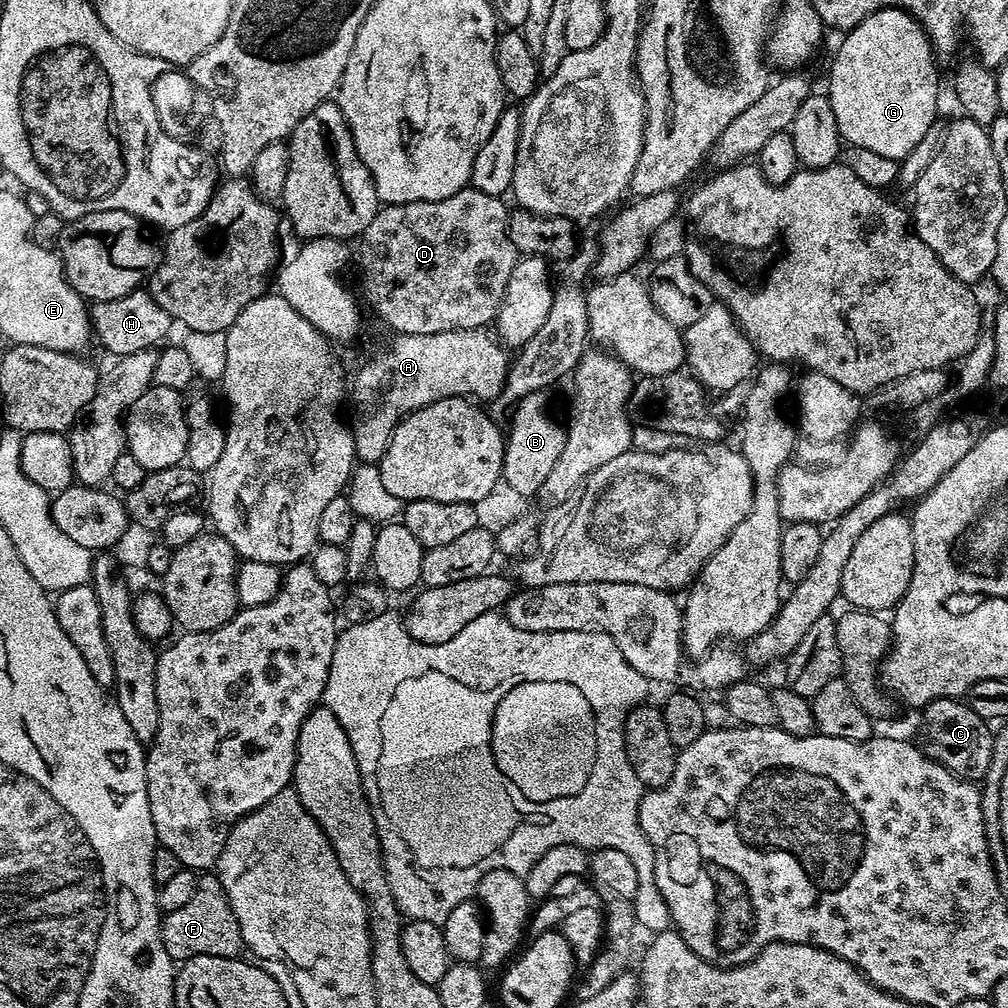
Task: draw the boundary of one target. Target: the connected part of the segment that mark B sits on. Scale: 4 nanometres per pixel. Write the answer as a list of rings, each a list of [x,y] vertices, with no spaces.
[[[543,391],[530,393],[528,397],[515,405],[515,412],[510,416],[512,430],[508,432],[504,446],[504,470],[502,480],[508,483],[511,489],[518,490],[518,493],[532,498],[539,493],[542,482],[546,482],[546,477],[550,475],[550,470],[554,470],[554,462],[558,462],[558,454],[562,454],[564,449],[564,438],[566,428],[548,413],[547,395]]]

